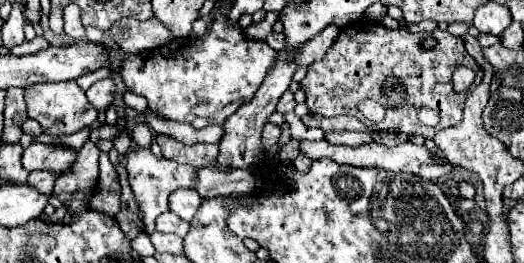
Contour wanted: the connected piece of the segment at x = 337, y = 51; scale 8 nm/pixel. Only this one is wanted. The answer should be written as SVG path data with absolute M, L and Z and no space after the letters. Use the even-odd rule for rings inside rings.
M358 19L340 31L336 43L332 43L322 61L308 67L306 77L300 81L300 89L306 93L306 107L312 115L352 115L364 121L372 131L396 131L432 139L436 131L454 127L462 119L462 107L468 91L456 93L452 87L452 75L460 65L474 69L476 79L470 87L474 89L482 81L482 69L468 55L460 37L440 29L430 33L410 33L408 29L400 27L392 31L382 23ZM424 39L434 39L436 45L432 49L424 49ZM364 99L374 99L384 105L384 121L370 123L364 119L364 115L358 111L358 103ZM422 107L434 109L440 115L440 123L436 127L426 127L420 123L418 111Z

